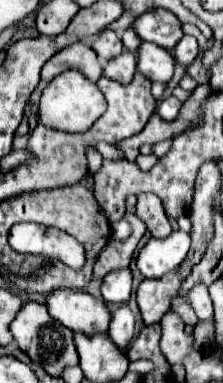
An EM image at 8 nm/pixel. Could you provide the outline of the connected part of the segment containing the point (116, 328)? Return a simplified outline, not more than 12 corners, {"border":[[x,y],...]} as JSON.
{"border":[[128,304],[112,312],[108,336],[126,350],[136,332]]}

